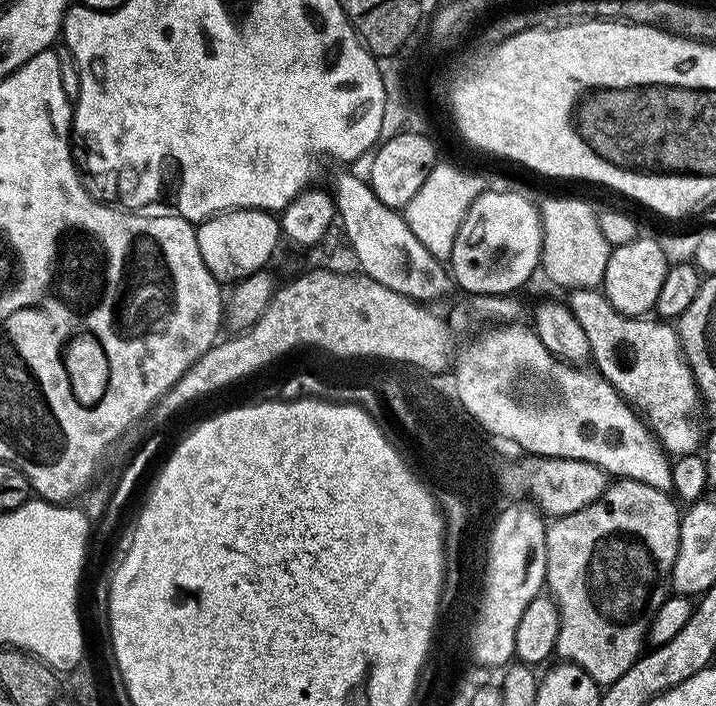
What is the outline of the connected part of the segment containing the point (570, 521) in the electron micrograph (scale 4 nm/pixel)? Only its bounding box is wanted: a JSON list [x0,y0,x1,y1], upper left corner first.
[546,478,682,686]

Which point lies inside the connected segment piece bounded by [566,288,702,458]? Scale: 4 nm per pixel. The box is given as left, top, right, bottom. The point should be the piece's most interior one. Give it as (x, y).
(642, 359)

